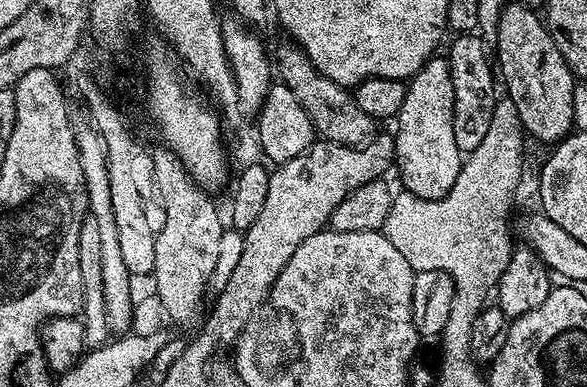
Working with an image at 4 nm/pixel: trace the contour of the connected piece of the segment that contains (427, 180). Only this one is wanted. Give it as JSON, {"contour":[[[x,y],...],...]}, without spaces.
{"contour":[[[444,56],[430,57],[416,75],[408,78],[403,107],[397,113],[395,124],[395,173],[397,169],[403,189],[421,199],[443,199],[458,178],[463,160],[459,147],[455,147],[453,88],[449,62]]]}

